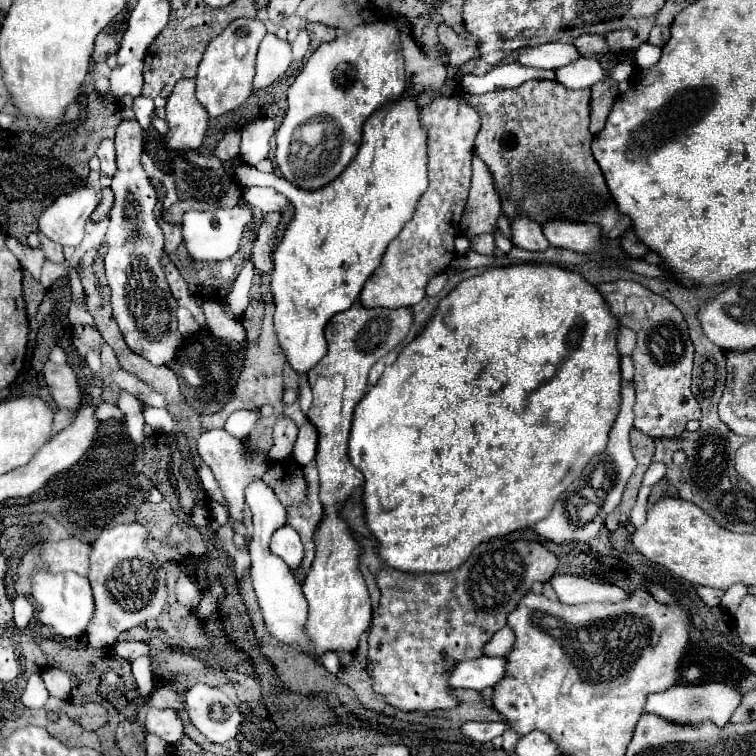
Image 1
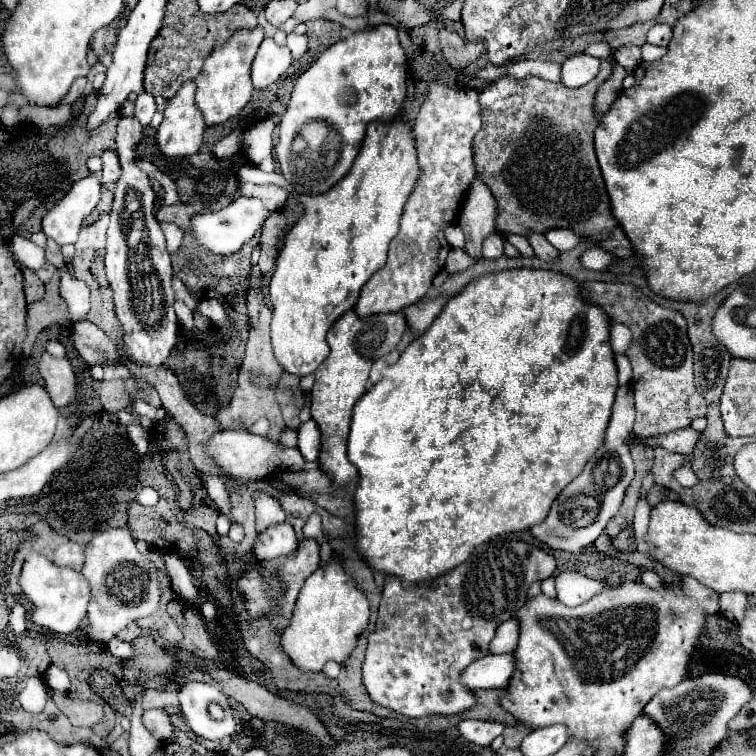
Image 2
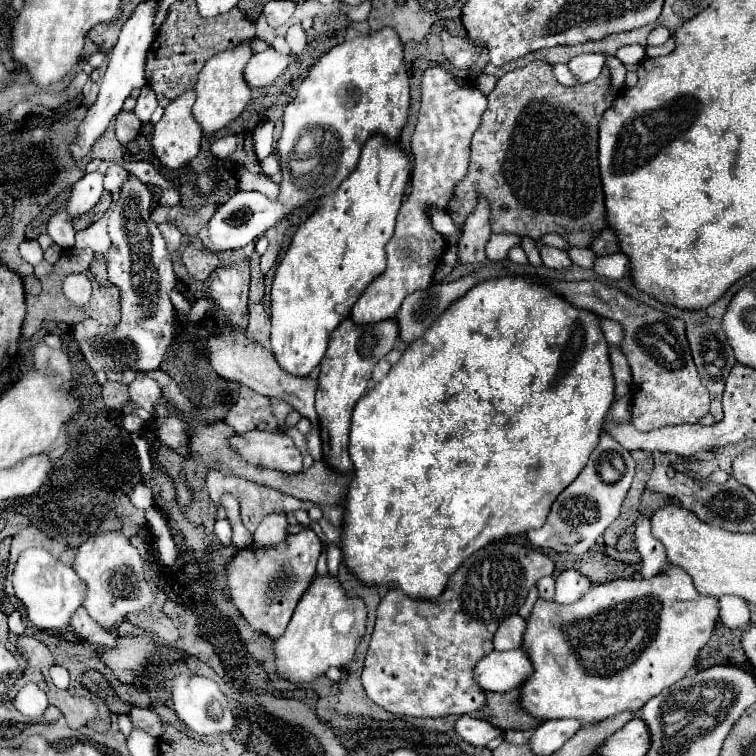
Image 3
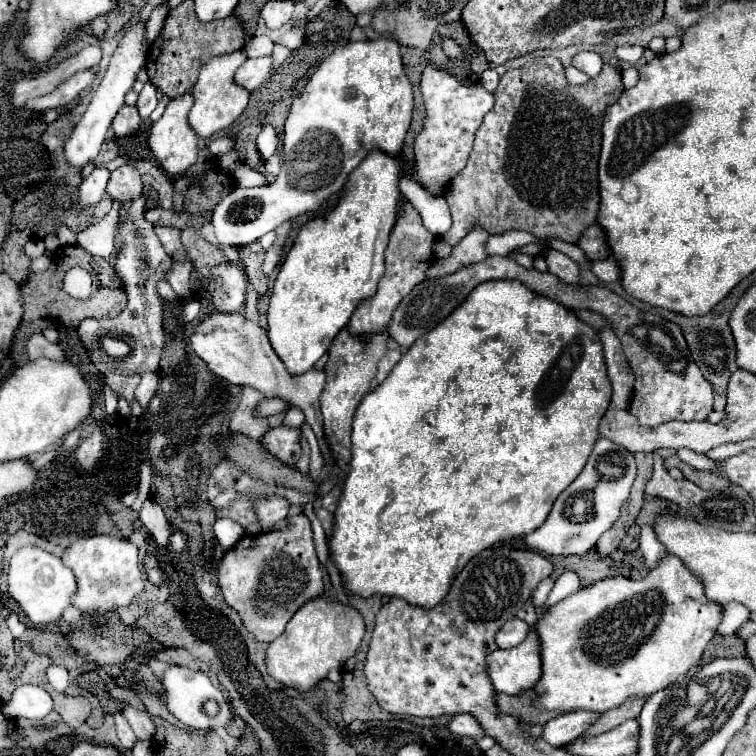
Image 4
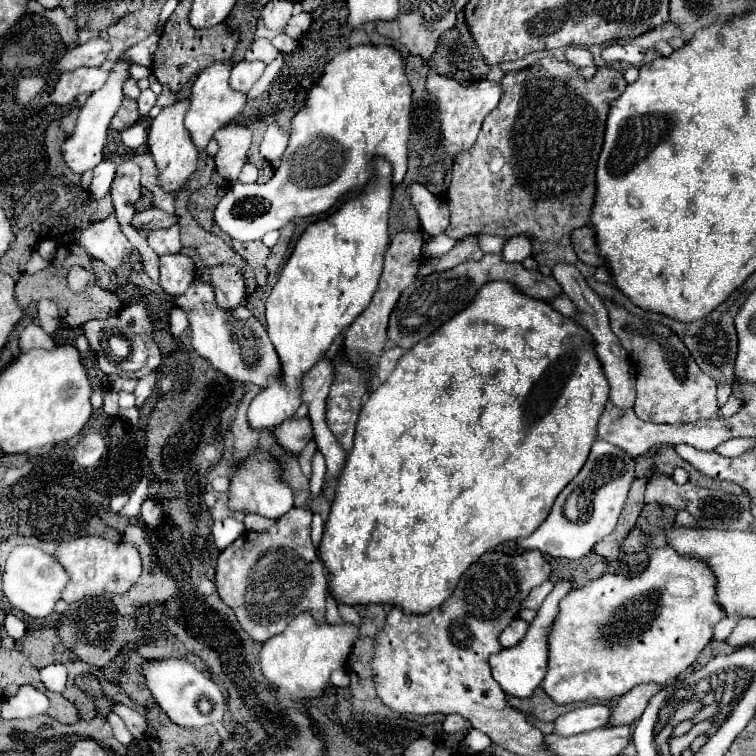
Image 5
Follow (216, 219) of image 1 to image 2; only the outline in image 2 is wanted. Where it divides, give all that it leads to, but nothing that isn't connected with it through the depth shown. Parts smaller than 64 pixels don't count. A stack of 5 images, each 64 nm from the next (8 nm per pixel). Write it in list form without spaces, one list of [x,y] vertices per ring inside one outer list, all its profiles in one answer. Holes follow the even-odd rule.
[[[240,195],[226,208],[212,212],[212,214],[194,214],[190,220],[190,236],[194,238],[194,244],[198,248],[204,248],[210,254],[228,256],[240,250],[244,242],[248,242],[254,232],[262,226],[262,222],[268,218],[268,209],[258,198],[248,198]]]

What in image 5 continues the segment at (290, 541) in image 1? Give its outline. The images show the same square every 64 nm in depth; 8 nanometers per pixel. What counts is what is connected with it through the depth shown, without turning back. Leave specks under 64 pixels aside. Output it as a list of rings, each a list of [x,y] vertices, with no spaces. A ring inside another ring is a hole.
[[[256,448],[256,452],[252,452],[244,460],[242,472],[232,480],[230,486],[230,508],[260,514],[264,518],[282,518],[294,506],[292,490],[288,488],[286,480],[280,474],[276,474],[276,466],[270,464],[270,456],[272,452],[264,448]]]

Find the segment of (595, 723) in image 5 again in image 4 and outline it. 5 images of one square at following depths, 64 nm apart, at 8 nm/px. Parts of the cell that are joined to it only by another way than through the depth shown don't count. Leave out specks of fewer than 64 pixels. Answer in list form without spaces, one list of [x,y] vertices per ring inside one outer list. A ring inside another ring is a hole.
[[[572,712],[562,714],[548,724],[544,724],[544,730],[540,734],[540,740],[548,742],[552,748],[564,748],[568,740],[576,740],[592,720],[598,720],[594,712]]]

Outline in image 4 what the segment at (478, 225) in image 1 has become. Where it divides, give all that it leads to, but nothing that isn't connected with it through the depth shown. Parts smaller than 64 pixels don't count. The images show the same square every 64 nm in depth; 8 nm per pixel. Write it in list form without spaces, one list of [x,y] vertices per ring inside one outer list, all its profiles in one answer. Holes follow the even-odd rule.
[[[474,226],[454,248],[452,254],[444,260],[434,260],[432,268],[428,268],[428,278],[442,278],[448,276],[452,272],[456,272],[458,268],[464,268],[468,264],[478,264],[484,262],[488,258],[486,254],[486,240],[488,240],[488,230]]]

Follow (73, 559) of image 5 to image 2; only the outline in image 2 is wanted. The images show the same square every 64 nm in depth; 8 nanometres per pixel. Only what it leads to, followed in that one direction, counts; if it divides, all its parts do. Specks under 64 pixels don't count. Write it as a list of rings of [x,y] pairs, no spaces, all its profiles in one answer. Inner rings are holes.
[[[110,528],[98,532],[86,546],[86,564],[82,574],[92,586],[92,600],[88,606],[88,636],[98,644],[106,644],[128,624],[160,610],[160,578],[150,566],[148,558],[138,552],[130,528]]]

